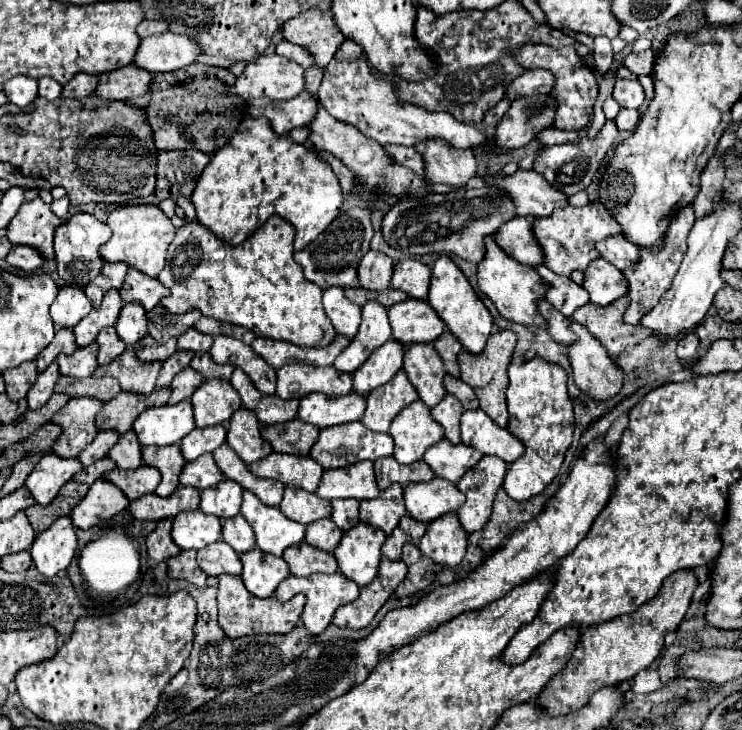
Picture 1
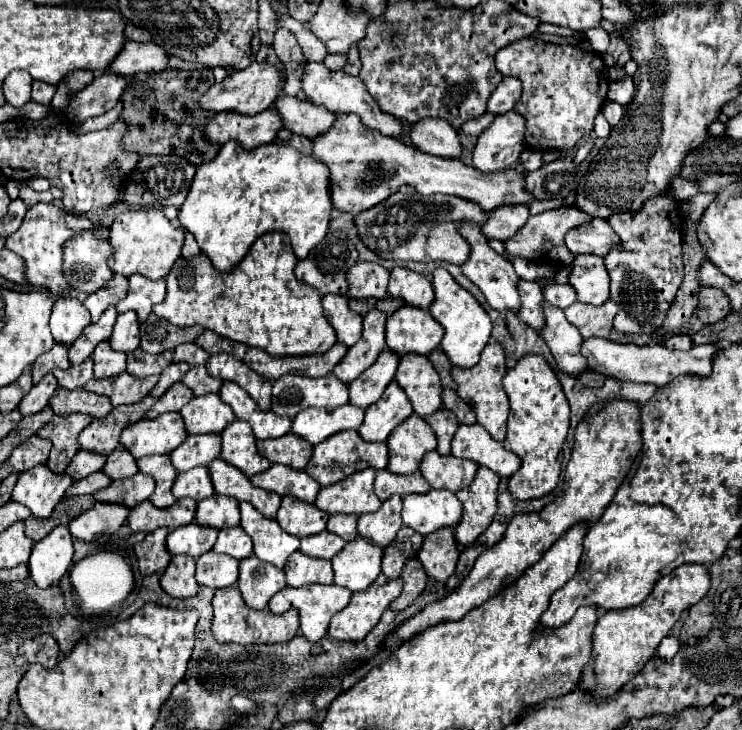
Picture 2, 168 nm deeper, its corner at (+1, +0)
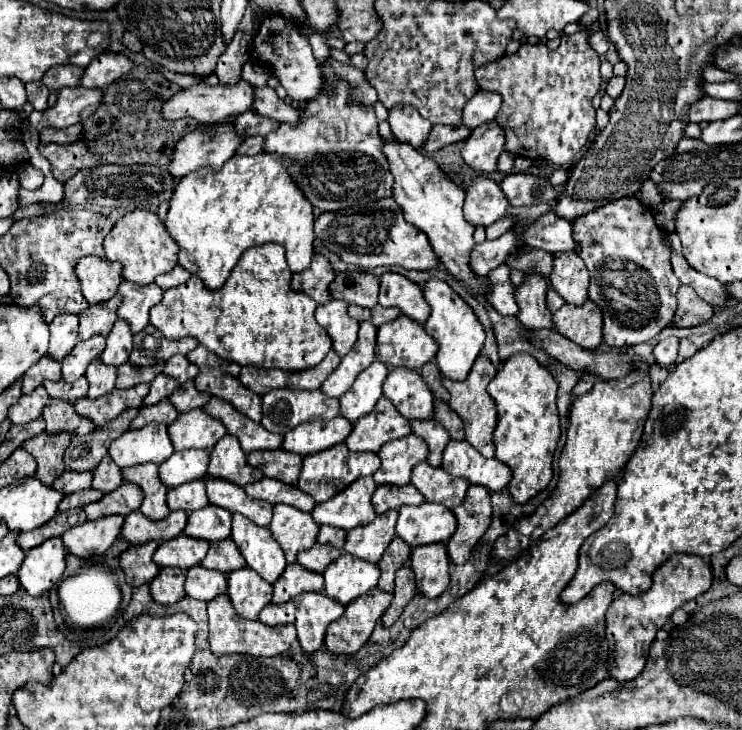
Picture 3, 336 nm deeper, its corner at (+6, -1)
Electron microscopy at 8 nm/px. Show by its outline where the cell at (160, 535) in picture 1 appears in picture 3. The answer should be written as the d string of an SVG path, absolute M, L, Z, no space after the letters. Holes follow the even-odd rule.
M150 541L148 545L130 545L120 555L120 567L126 575L128 585L140 587L156 577L156 573L160 571L158 565L152 561L152 553L156 551L156 547L156 541Z

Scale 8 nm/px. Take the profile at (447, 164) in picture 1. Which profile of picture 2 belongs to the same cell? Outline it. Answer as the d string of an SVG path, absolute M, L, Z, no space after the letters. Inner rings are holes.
M421 120L413 124L409 136L411 136L411 144L421 152L449 160L459 160L463 154L463 146L459 142L457 130L449 128L445 120Z

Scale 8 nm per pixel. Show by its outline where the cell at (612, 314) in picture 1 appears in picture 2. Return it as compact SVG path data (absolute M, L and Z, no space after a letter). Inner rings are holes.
M607 300L603 306L589 306L583 302L575 302L565 310L565 316L571 324L575 324L581 336L587 338L611 338L613 334L613 318L619 312L619 304L615 300Z

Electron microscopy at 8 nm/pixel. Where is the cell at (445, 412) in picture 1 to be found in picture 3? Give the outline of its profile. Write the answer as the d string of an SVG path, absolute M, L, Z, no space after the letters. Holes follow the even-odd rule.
M428 419L428 421L410 421L410 427L412 427L414 435L422 437L428 443L428 449L430 449L430 455L426 459L428 465L440 467L442 451L450 441L448 433L444 433L444 429L440 429L440 425L436 425L436 421L432 421L432 419Z

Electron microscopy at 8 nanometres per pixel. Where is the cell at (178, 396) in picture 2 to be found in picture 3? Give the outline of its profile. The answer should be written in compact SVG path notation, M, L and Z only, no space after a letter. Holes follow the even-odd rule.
M160 401L156 405L152 405L152 407L142 407L138 411L136 419L132 421L130 429L140 429L140 427L144 427L148 423L164 423L164 425L170 425L170 423L176 421L176 417L178 417L178 413L176 413L176 409L172 409L170 401Z

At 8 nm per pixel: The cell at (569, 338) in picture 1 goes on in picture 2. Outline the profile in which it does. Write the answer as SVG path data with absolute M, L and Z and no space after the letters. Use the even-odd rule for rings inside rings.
M519 282L519 296L521 296L521 308L517 316L527 322L535 332L541 332L545 326L545 314L543 314L543 294L541 286L537 282Z

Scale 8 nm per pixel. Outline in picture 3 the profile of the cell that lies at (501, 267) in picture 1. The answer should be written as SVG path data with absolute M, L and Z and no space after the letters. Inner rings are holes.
M384 141L384 157L388 159L390 173L394 175L394 201L400 205L404 219L412 225L416 225L420 231L426 233L434 253L440 257L440 261L446 265L454 277L462 279L468 287L472 287L476 293L484 293L486 279L472 277L468 273L468 257L474 247L474 225L470 225L462 215L464 205L464 191L424 153L414 149L408 143L400 141Z

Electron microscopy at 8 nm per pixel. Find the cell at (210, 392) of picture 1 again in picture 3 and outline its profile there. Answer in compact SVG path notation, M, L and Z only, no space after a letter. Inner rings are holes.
M202 409L182 413L172 425L168 425L168 437L174 451L212 449L224 435L226 429L218 421L212 421L212 417L208 417Z

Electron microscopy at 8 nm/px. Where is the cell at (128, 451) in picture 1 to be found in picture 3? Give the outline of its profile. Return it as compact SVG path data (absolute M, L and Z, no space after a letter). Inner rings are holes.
M108 455L98 463L98 467L92 471L92 475L94 475L92 489L98 489L102 493L112 493L124 481L122 473L120 473L120 467Z

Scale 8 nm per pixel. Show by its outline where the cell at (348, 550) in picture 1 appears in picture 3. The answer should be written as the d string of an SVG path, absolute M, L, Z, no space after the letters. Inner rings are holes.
M344 553L336 565L328 565L324 571L324 593L342 605L348 605L374 589L378 585L378 577L378 565L360 561L358 557L348 557Z

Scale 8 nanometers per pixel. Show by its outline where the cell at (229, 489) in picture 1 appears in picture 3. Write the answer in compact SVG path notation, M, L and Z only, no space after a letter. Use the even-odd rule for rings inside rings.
M208 505L188 515L184 535L214 543L230 537L230 525L232 525L230 513L224 513L224 509L216 509L214 505Z

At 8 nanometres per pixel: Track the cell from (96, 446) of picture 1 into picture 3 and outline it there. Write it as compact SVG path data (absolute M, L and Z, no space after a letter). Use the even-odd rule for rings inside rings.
M64 471L60 479L54 481L52 489L60 491L62 495L70 495L82 489L88 489L92 483L92 473L72 473L72 471Z

